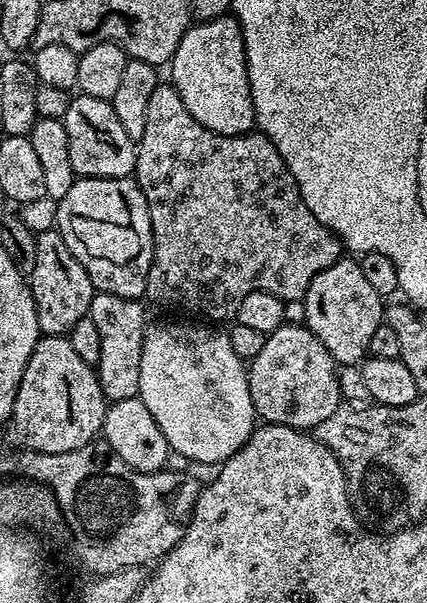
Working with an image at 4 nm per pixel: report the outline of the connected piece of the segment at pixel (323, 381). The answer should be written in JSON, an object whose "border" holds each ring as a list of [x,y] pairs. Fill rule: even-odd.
{"border":[[[284,323],[267,334],[263,348],[249,362],[247,382],[256,414],[264,422],[304,431],[322,426],[329,411],[341,400],[337,391],[339,367],[335,352],[317,331],[306,324]]]}

